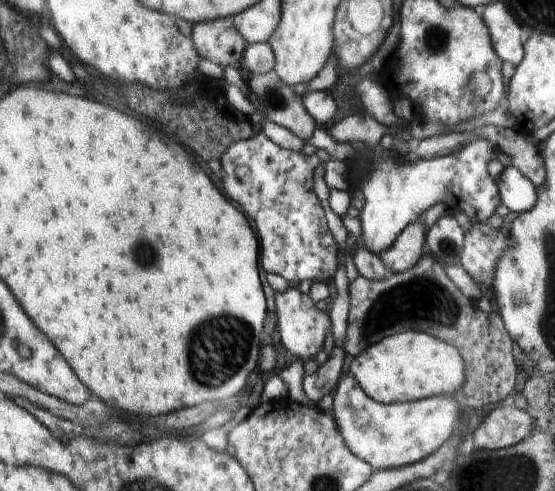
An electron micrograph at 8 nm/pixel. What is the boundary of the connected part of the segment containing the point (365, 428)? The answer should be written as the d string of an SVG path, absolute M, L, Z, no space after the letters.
M344 375L334 392L330 412L348 449L366 461L374 472L400 469L436 453L450 438L455 438L462 407L450 395L414 402L382 404L371 399L352 375Z

